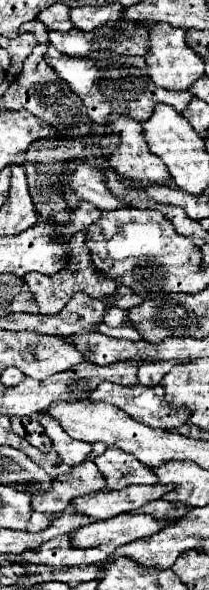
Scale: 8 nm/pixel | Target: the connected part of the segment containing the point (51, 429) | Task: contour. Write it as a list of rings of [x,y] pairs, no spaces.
[[[43,412],[35,414],[35,420],[39,420],[39,424],[45,428],[47,436],[53,442],[53,450],[63,458],[65,464],[77,466],[87,460],[87,456],[91,454],[91,444],[69,438],[69,434],[65,434],[65,430],[61,430],[61,426],[55,422],[55,418],[49,418]]]

